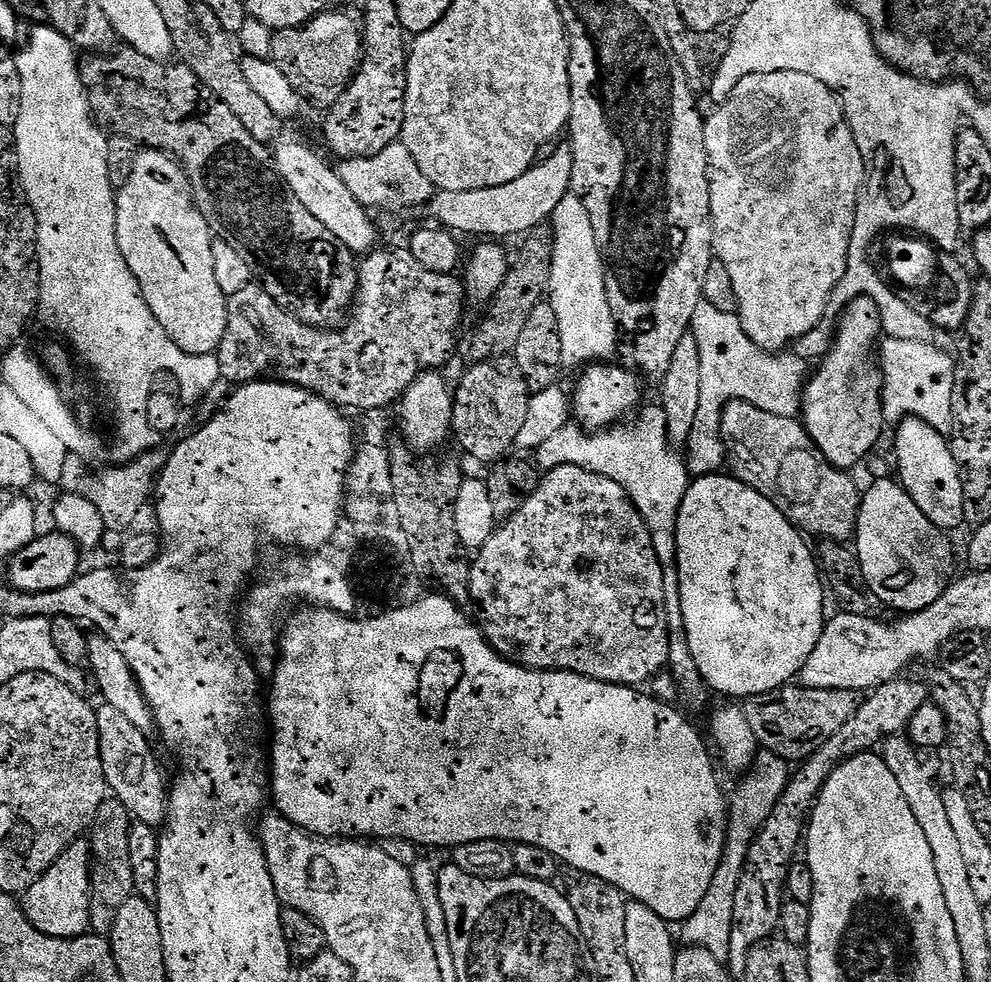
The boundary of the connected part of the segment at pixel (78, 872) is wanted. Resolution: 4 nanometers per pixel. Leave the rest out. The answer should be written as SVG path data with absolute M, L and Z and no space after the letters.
M73 846L64 851L22 896L22 915L42 934L59 940L72 940L89 931L90 852L87 847Z

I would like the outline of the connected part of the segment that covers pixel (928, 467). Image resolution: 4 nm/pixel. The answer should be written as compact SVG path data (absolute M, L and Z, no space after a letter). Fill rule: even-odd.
M907 418L899 422L896 432L896 460L900 463L899 483L914 497L920 492L928 501L923 501L922 507L926 518L937 528L951 530L964 521L964 477L960 471L960 464L955 461L948 440L931 428L926 422L915 418ZM936 496L936 501L932 501Z

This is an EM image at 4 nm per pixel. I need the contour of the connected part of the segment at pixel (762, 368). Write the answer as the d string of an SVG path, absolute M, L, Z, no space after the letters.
M703 300L694 308L689 333L694 336L698 347L699 394L696 419L700 416L717 416L722 420L722 411L730 401L742 401L744 404L769 412L774 417L784 419L797 419L801 415L804 385L806 385L812 372L812 364L807 357L794 350L776 353L746 342L742 326L725 320L724 315L718 311L716 304L710 300Z

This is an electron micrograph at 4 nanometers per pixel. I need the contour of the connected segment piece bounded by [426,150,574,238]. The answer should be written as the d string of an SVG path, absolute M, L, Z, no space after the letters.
M571 151L556 152L549 160L541 159L533 164L522 178L506 182L506 186L490 186L486 190L462 190L461 192L437 191L426 205L426 211L437 220L441 229L452 234L465 232L478 238L503 238L519 231L549 221L557 209L558 202L570 192L571 172L574 156Z

